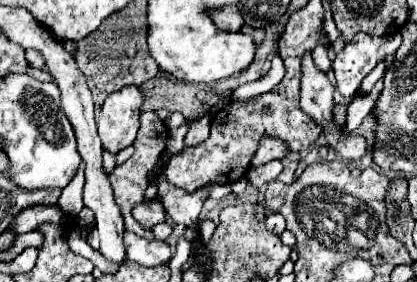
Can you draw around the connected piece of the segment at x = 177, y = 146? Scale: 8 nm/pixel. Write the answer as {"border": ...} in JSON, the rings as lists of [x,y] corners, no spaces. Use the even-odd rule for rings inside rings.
{"border":[[[186,119],[184,125],[180,125],[178,129],[172,129],[170,131],[170,139],[168,139],[168,157],[174,157],[176,153],[180,153],[184,149],[184,137],[188,133],[188,127],[190,127],[192,119]]]}

